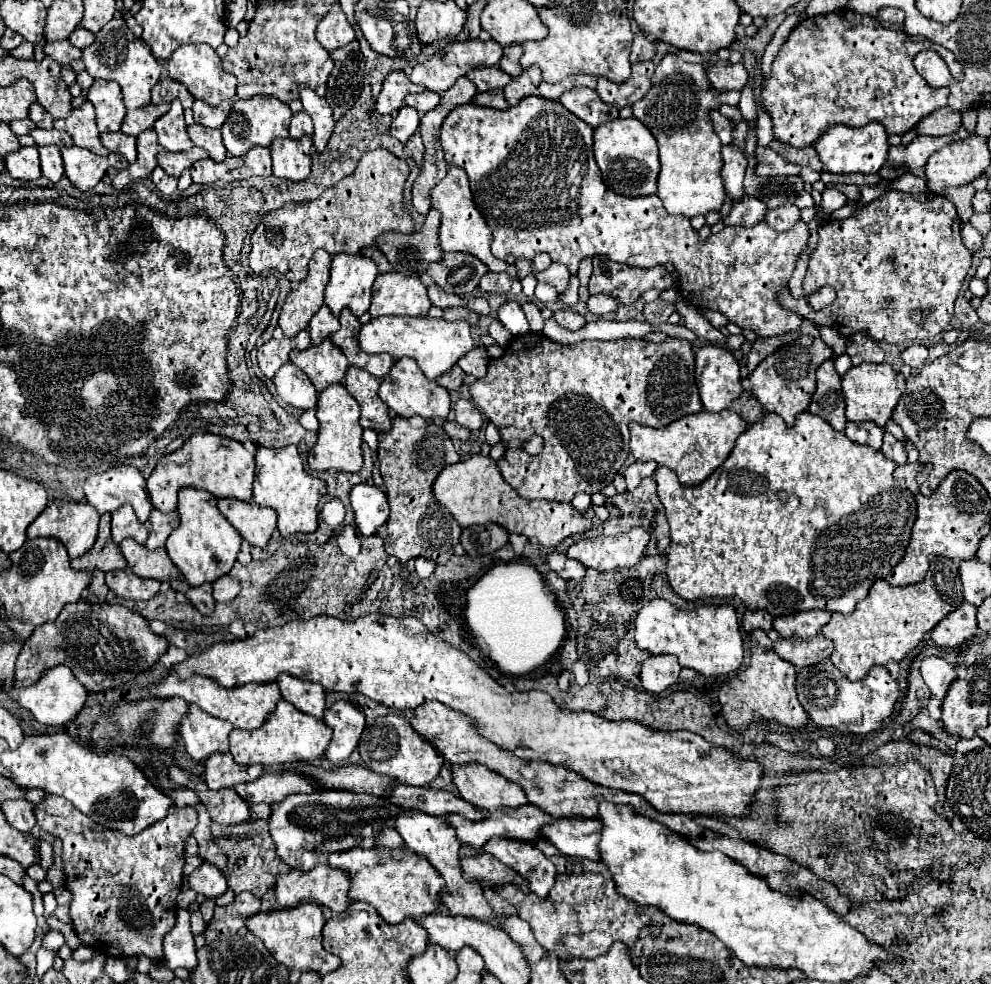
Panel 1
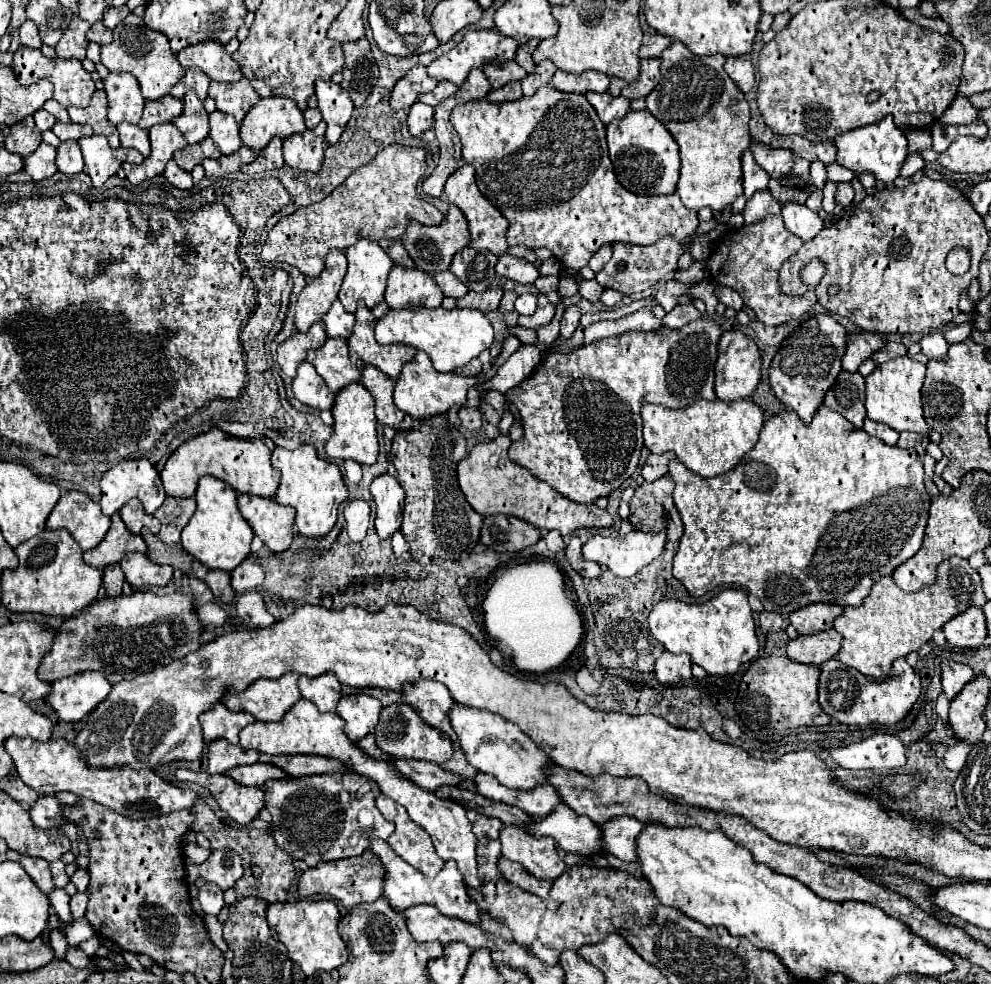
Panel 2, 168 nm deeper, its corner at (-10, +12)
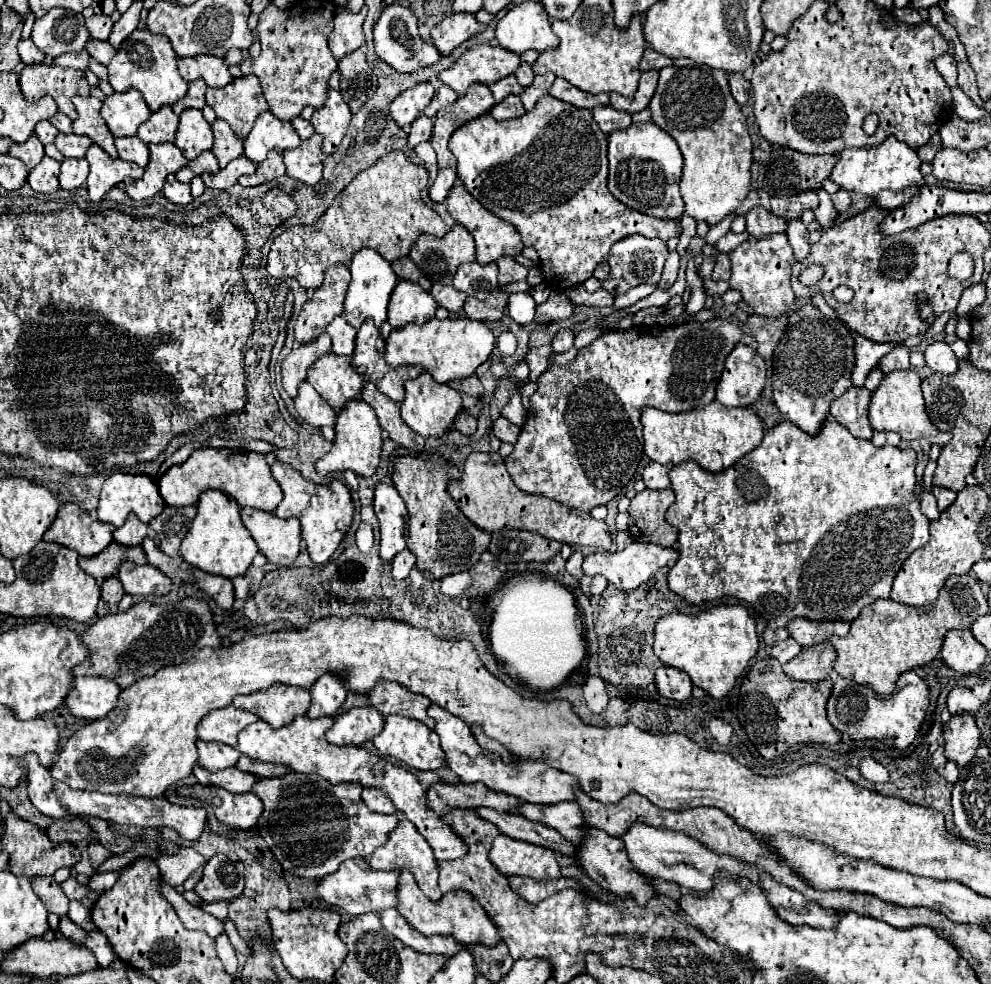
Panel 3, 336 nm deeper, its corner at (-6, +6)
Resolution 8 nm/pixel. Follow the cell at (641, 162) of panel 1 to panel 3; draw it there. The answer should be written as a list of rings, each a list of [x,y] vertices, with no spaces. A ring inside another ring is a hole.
[[[632,123],[624,131],[614,131],[608,135],[608,161],[608,189],[616,199],[656,219],[682,217],[684,201],[678,189],[682,177],[682,153],[666,131],[654,123]]]

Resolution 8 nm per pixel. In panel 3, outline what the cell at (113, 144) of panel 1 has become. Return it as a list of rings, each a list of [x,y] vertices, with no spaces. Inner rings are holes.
[[[122,137],[120,139],[120,151],[118,151],[120,159],[124,161],[132,161],[136,165],[140,165],[142,169],[148,165],[150,161],[150,153],[148,153],[148,145],[142,143],[138,137]]]

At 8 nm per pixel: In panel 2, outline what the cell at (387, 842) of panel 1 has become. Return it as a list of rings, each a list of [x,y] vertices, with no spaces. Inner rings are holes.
[[[380,795],[376,799],[376,805],[380,813],[396,825],[394,833],[388,837],[388,845],[394,849],[394,853],[410,865],[414,865],[416,869],[420,869],[424,875],[434,877],[442,869],[444,859],[440,859],[432,849],[428,833],[424,833],[424,829],[420,829],[408,817],[406,809],[402,805],[396,805],[396,801],[392,801],[390,797]]]

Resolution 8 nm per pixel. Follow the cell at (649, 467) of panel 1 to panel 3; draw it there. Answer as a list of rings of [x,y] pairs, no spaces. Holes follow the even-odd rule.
[[[648,463],[644,469],[644,475],[642,475],[642,481],[646,483],[648,489],[666,489],[666,487],[670,487],[668,471],[670,471],[670,465]]]

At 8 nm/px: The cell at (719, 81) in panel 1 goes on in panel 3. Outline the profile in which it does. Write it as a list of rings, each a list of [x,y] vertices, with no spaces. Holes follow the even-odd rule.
[[[730,75],[730,89],[738,105],[746,105],[750,99],[750,83],[742,75]]]

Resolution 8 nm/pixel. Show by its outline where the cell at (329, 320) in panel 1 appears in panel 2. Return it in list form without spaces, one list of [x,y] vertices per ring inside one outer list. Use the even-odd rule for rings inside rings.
[[[334,301],[330,311],[322,317],[324,325],[326,325],[326,335],[328,337],[348,337],[352,333],[352,325],[354,325],[354,315],[348,313],[340,301]]]

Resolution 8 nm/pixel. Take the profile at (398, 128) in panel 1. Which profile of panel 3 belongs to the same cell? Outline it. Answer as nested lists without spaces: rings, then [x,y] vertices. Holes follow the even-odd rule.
[[[420,115],[420,119],[416,119],[410,125],[410,133],[408,133],[408,147],[414,149],[418,143],[430,141],[432,135],[432,121],[426,115]]]

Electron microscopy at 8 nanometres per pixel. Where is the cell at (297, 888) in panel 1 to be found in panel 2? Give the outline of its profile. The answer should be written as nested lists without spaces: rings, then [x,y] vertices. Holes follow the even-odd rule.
[[[364,851],[360,857],[342,861],[322,861],[320,865],[306,869],[298,879],[298,895],[302,899],[330,895],[330,899],[338,899],[346,909],[352,909],[358,903],[372,903],[382,895],[382,877],[384,869],[380,865],[380,859],[376,859],[374,853]]]

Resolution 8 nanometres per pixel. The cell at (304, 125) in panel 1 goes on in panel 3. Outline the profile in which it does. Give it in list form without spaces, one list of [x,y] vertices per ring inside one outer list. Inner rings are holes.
[[[296,117],[296,119],[292,119],[292,125],[294,125],[296,133],[300,135],[300,139],[308,139],[308,137],[314,133],[314,127],[312,127],[312,123],[310,123],[310,121],[306,121],[306,119],[302,119],[302,117]]]

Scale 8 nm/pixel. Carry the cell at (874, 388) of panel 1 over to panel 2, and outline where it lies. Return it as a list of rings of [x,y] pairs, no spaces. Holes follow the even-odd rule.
[[[904,355],[892,361],[878,365],[870,375],[864,377],[866,381],[866,411],[872,421],[880,421],[890,425],[896,431],[914,431],[914,433],[928,433],[930,427],[922,415],[922,401],[920,389],[924,383],[926,367],[916,359]]]

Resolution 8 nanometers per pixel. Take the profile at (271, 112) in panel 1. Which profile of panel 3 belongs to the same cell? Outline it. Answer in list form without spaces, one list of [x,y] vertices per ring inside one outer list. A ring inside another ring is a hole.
[[[264,111],[254,123],[254,129],[250,131],[248,139],[244,139],[244,155],[252,163],[262,163],[268,155],[268,151],[288,151],[296,149],[300,145],[300,137],[296,135],[290,121],[278,119],[272,115],[272,111]]]

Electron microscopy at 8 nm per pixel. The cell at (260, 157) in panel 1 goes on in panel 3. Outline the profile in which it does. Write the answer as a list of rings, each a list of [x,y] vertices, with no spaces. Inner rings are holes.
[[[270,151],[268,157],[266,157],[266,161],[258,165],[256,173],[254,173],[254,175],[246,175],[246,177],[240,177],[238,183],[240,183],[242,187],[256,187],[256,185],[274,181],[276,177],[284,175],[284,171],[286,171],[286,167],[284,167],[284,163],[282,163],[282,155],[276,153],[276,151]]]

